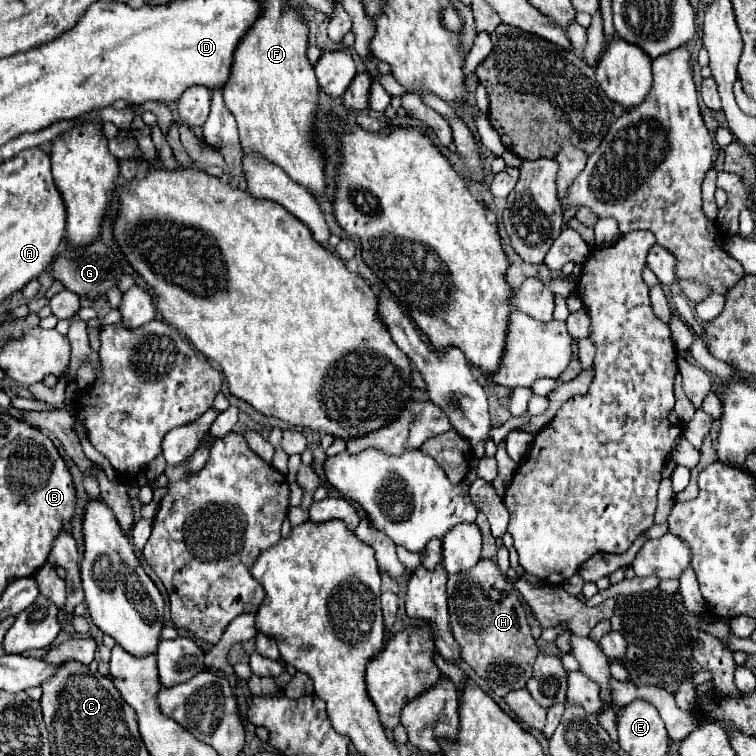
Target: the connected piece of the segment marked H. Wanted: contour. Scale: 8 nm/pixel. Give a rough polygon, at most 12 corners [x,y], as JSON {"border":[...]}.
{"border":[[492,559],[450,575],[462,659],[506,697],[538,647]]}

